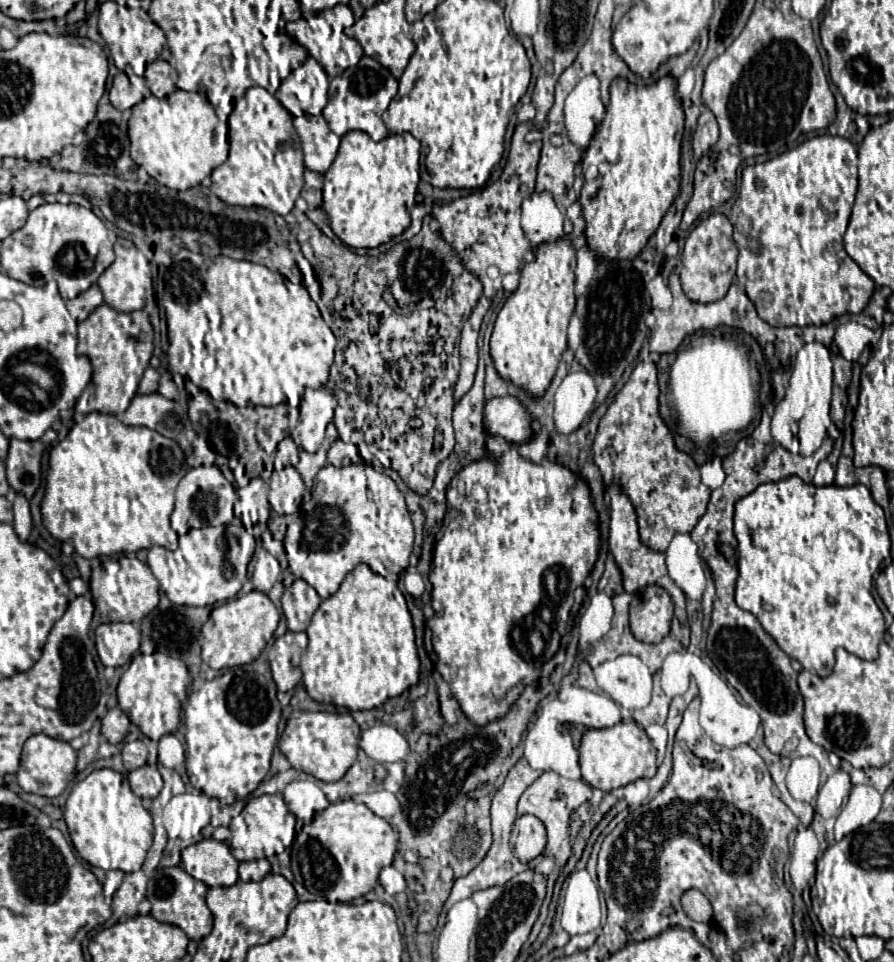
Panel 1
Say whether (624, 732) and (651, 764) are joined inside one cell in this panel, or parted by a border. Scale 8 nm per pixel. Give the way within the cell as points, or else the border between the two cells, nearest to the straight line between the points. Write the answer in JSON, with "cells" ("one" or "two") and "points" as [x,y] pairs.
{"cells":"one","points":[[643,746]]}

